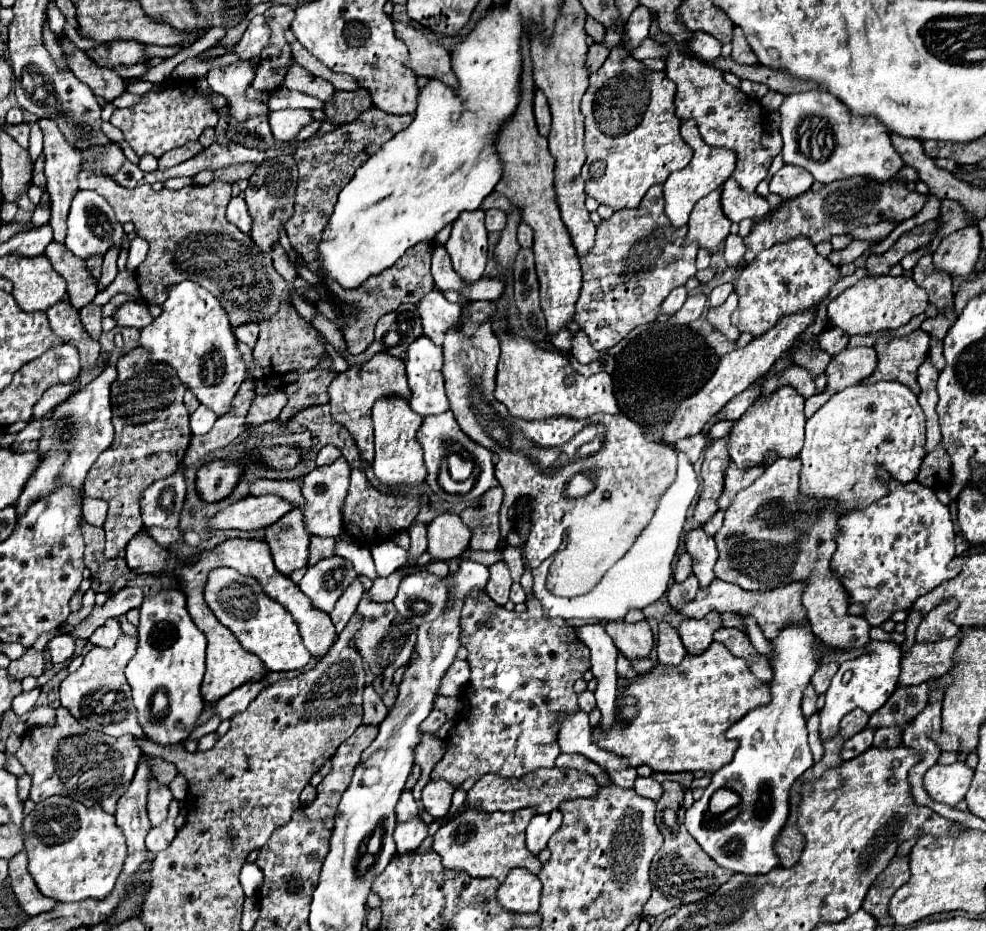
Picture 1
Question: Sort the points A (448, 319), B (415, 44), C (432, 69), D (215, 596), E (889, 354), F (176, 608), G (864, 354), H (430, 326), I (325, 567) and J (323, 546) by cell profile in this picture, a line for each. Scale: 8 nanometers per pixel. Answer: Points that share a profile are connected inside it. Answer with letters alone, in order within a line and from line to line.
A H
B C
D
E
F
G
I
J

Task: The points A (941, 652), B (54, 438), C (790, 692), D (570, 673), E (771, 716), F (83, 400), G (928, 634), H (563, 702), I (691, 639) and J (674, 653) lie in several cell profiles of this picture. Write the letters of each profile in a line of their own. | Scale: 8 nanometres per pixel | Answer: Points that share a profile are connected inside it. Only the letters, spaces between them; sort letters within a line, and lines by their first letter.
A
B F
C E
D H
G
I
J

